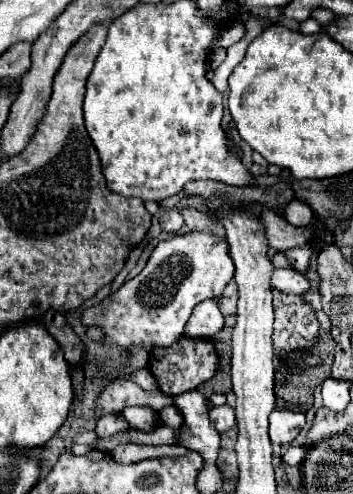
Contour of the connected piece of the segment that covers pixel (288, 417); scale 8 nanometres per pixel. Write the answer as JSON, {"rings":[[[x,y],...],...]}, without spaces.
{"rings":[[[273,410],[269,416],[269,436],[273,444],[289,444],[305,426],[303,412],[289,412],[289,410]]]}

